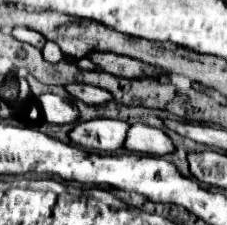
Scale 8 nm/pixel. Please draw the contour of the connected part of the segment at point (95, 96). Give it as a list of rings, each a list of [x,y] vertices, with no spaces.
[[[68,84],[64,86],[72,96],[76,96],[78,100],[86,102],[86,104],[94,104],[94,106],[100,106],[100,104],[106,104],[112,100],[112,94],[108,94],[108,90],[104,88],[98,88],[98,86],[88,86],[88,84]]]

